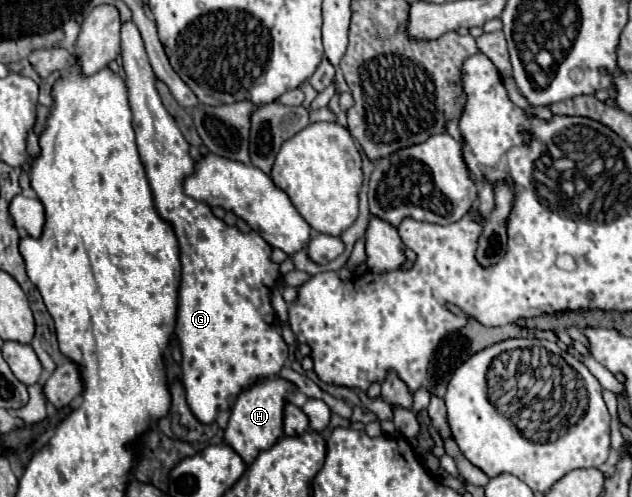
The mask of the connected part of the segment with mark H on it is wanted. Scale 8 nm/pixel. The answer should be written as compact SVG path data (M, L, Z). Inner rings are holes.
M273 376L253 382L237 396L235 406L231 408L229 424L225 428L225 442L235 448L235 452L245 460L245 464L251 464L259 452L271 448L283 436L283 408L291 392L295 392L293 382L281 376Z

